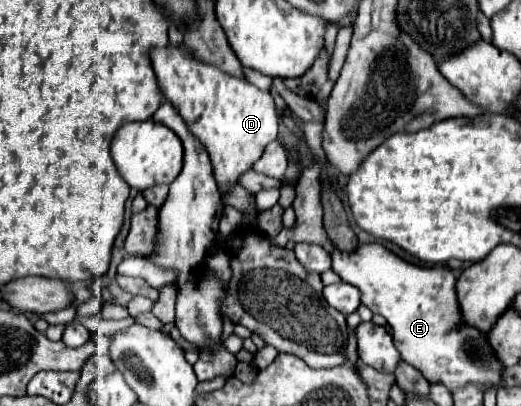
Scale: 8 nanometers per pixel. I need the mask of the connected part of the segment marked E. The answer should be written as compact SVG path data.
M379 242L361 244L351 252L333 248L331 262L333 262L333 270L341 276L343 282L353 284L355 288L361 290L361 304L369 306L373 310L373 314L381 314L387 320L401 358L405 362L413 364L429 382L443 382L449 390L453 390L453 388L461 388L469 382L487 386L487 384L495 384L501 380L503 366L493 356L487 336L481 334L479 330L463 324L461 310L457 304L457 294L455 294L457 280L449 268L445 268L445 266L429 268L429 266L409 264Z

